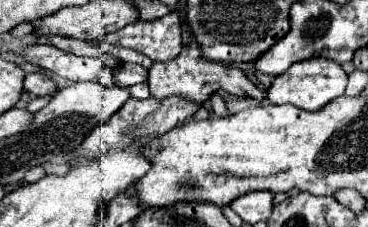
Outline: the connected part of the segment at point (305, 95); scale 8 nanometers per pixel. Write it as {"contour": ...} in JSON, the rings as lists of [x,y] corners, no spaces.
{"contour":[[[314,57],[308,61],[300,61],[300,63],[292,65],[286,73],[274,77],[266,95],[268,95],[268,101],[272,105],[290,103],[290,105],[304,109],[304,111],[318,111],[320,107],[324,107],[332,99],[344,95],[346,83],[348,83],[348,75],[342,71],[342,67],[338,63]]]}

